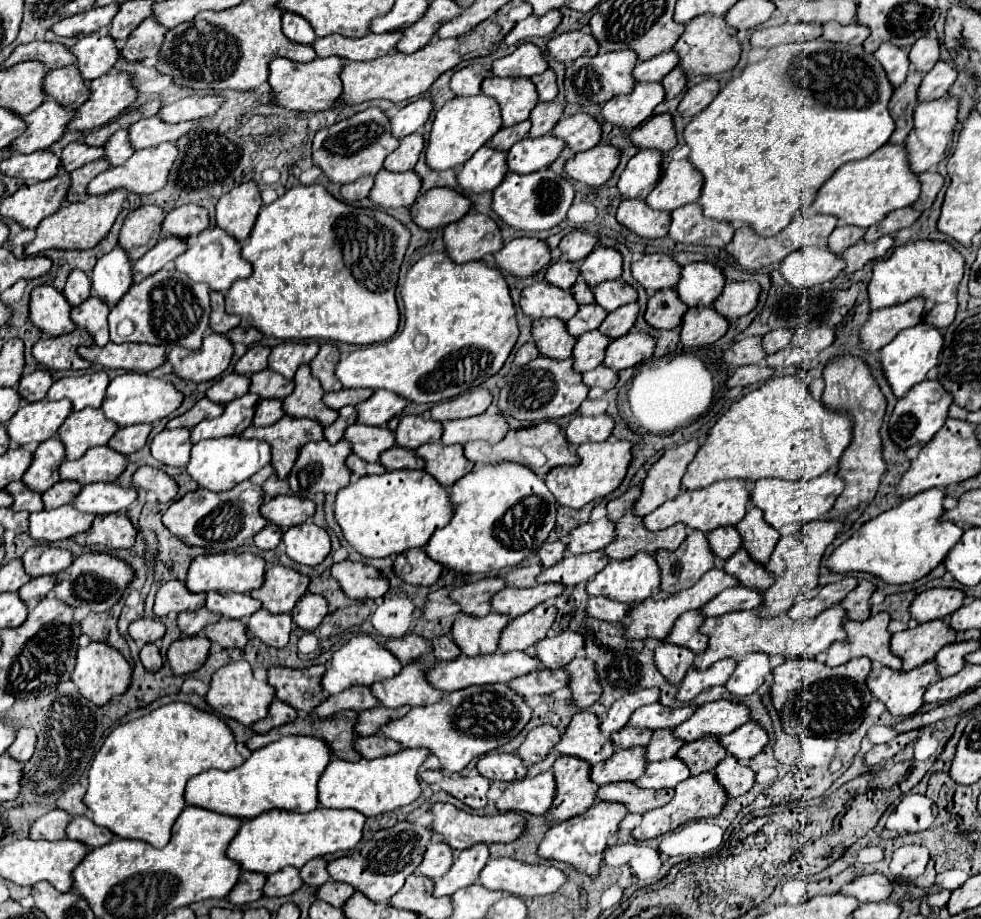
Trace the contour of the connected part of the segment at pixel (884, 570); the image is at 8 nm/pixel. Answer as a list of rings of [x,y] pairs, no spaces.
[[[932,488],[902,500],[898,506],[882,512],[870,522],[862,524],[846,542],[842,542],[828,558],[828,568],[832,572],[870,572],[888,584],[906,584],[926,576],[936,568],[948,554],[948,550],[964,534],[954,522],[942,520],[946,492],[942,488]]]

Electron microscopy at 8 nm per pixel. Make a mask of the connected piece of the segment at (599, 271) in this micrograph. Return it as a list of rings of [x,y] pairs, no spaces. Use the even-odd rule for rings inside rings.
[[[596,248],[580,264],[580,276],[594,288],[606,280],[618,280],[622,274],[622,256],[614,248]]]

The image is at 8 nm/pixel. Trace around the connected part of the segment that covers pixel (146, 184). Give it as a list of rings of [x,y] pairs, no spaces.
[[[164,142],[156,148],[136,150],[136,154],[130,160],[126,160],[126,164],[114,166],[114,168],[102,172],[98,178],[94,178],[88,184],[88,194],[106,194],[106,192],[116,190],[116,188],[126,188],[126,190],[132,190],[136,194],[152,194],[156,190],[162,190],[168,182],[168,174],[170,174],[170,168],[172,168],[176,158],[178,158],[178,148],[174,142]]]

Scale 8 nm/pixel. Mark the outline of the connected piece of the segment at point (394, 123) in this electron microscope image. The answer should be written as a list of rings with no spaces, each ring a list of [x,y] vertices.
[[[420,98],[416,102],[410,102],[406,104],[404,108],[398,110],[396,116],[390,118],[390,132],[392,136],[398,140],[408,136],[408,134],[414,134],[422,128],[422,124],[428,120],[432,112],[432,102],[428,98]]]

